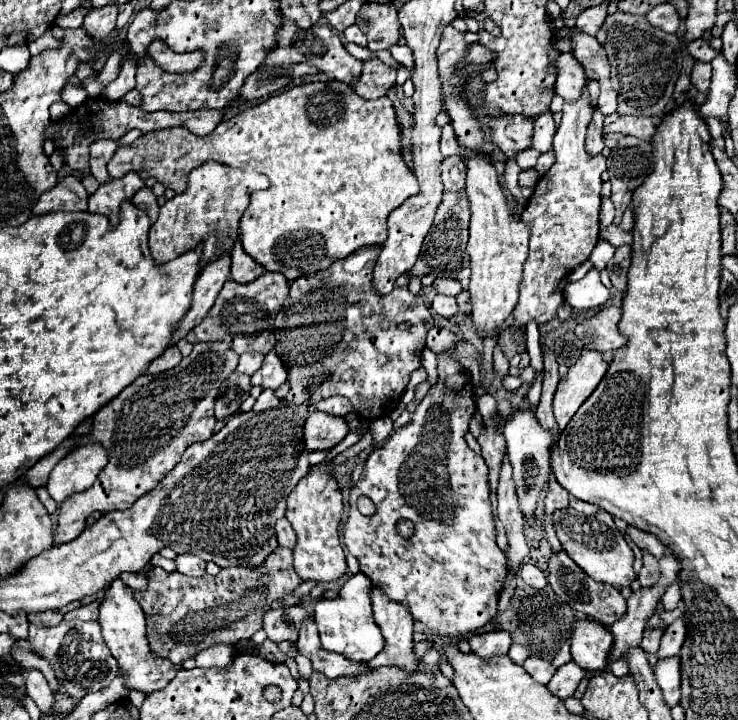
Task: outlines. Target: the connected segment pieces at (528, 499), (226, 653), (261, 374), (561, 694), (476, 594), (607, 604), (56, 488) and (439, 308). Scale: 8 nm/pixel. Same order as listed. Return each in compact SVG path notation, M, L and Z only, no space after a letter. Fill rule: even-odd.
M520 409L512 415L508 415L504 419L504 431L502 433L506 437L508 457L510 457L510 463L514 469L514 483L516 483L516 491L518 491L518 501L520 501L524 515L530 517L530 515L534 515L542 487L548 483L548 477L550 477L550 455L548 455L548 451L552 447L554 437L552 437L552 431L540 427L536 415L532 411L526 411L526 409Z
M212 647L208 651L204 651L200 657L196 657L196 667L200 669L228 669L234 661L234 647Z
M270 351L262 363L262 367L252 375L252 385L260 385L264 389L278 389L288 379L288 371L276 351Z
M570 661L570 663L558 667L556 675L548 683L548 689L554 697L568 699L568 697L574 695L574 691L576 691L582 677L586 677L586 671L582 667L576 667L574 661Z
M450 353L438 355L438 383L430 387L428 395L412 413L412 423L394 431L386 443L380 443L368 455L362 477L350 491L350 513L344 527L346 549L358 559L360 571L368 575L374 585L382 587L390 599L408 605L416 621L444 637L472 635L484 627L498 613L498 595L506 579L506 555L496 545L488 467L464 441L474 411L474 391L464 367L452 359ZM360 495L366 495L376 505L372 517L364 517L358 511L356 501ZM422 515L448 515L452 519L446 523ZM400 519L414 523L416 531L410 539L398 535L396 523Z
M560 551L558 555L550 557L548 571L550 571L550 587L556 591L556 595L560 595L580 615L596 617L604 625L612 625L614 621L618 621L618 619L624 617L624 613L626 613L626 601L620 595L620 591L616 591L612 585L596 583L564 551Z
M98 441L82 443L52 469L46 489L56 503L62 503L72 493L92 487L98 473L106 465L108 465L108 455Z
M436 295L434 301L432 301L432 309L444 317L444 319L450 319L458 313L458 305L456 305L456 299L452 297L442 297L442 295Z

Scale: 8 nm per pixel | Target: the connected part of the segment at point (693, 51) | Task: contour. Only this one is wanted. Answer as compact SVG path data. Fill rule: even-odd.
M697 39L687 45L688 53L694 57L695 60L710 62L714 57L721 53L721 50L713 49L703 39Z

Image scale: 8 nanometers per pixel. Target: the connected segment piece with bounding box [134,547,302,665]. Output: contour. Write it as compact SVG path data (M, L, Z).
M278 547L272 555L268 555L264 567L256 571L234 567L220 569L216 577L206 573L194 579L178 571L168 573L154 567L148 571L148 589L136 591L134 599L146 615L152 651L170 659L174 665L180 665L212 645L236 645L242 639L250 639L262 629L262 615L272 607L272 603L292 593L300 583L302 579L292 565L292 551Z

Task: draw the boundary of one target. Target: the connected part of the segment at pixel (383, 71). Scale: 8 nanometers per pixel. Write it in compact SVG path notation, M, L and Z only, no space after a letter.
M372 55L362 65L362 73L356 85L350 85L364 99L378 99L386 95L396 83L396 69L384 65L376 55Z

